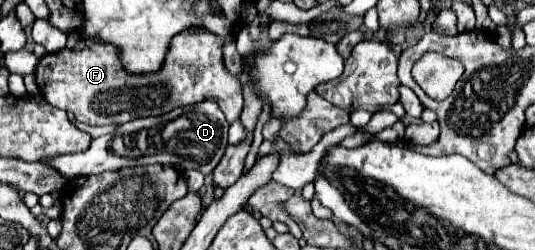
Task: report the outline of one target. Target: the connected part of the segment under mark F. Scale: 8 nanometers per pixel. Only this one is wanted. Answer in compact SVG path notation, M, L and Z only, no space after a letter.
M207 30L181 32L181 34L173 36L163 68L155 74L139 74L139 76L127 74L119 66L115 46L95 44L95 46L89 46L87 50L63 48L55 54L45 54L39 60L39 64L35 68L35 82L37 82L43 98L51 106L73 114L77 122L83 122L89 126L107 126L111 122L125 124L135 118L161 116L161 114L167 114L179 106L189 106L189 104L197 104L203 100L215 100L219 104L219 108L223 110L223 114L227 116L227 122L233 122L239 118L239 114L243 110L243 94L241 94L241 84L239 84L237 76L229 74L223 64L223 44L225 44L225 40L221 36L207 32Z

